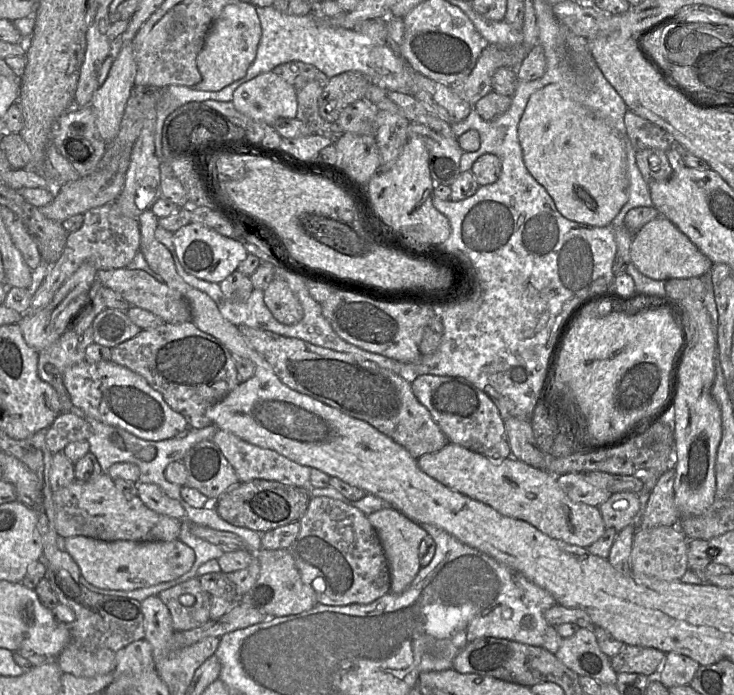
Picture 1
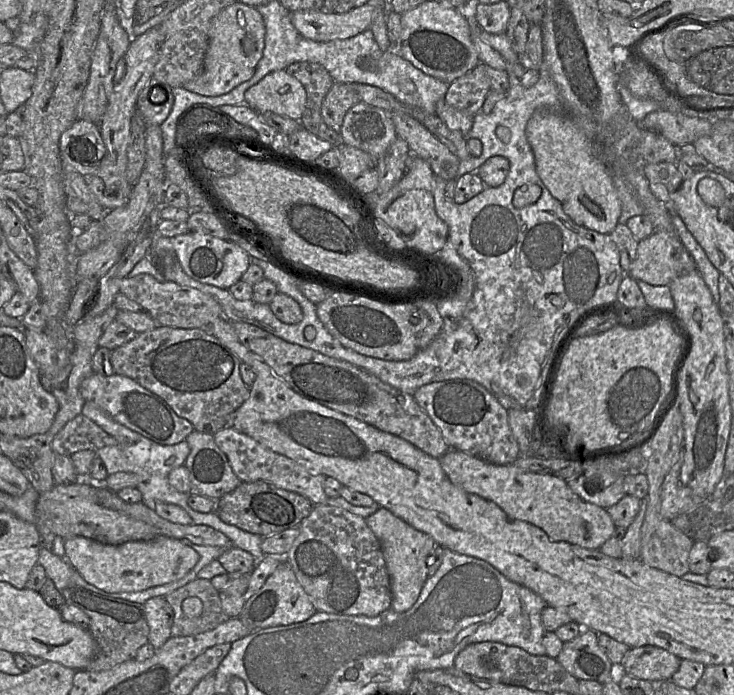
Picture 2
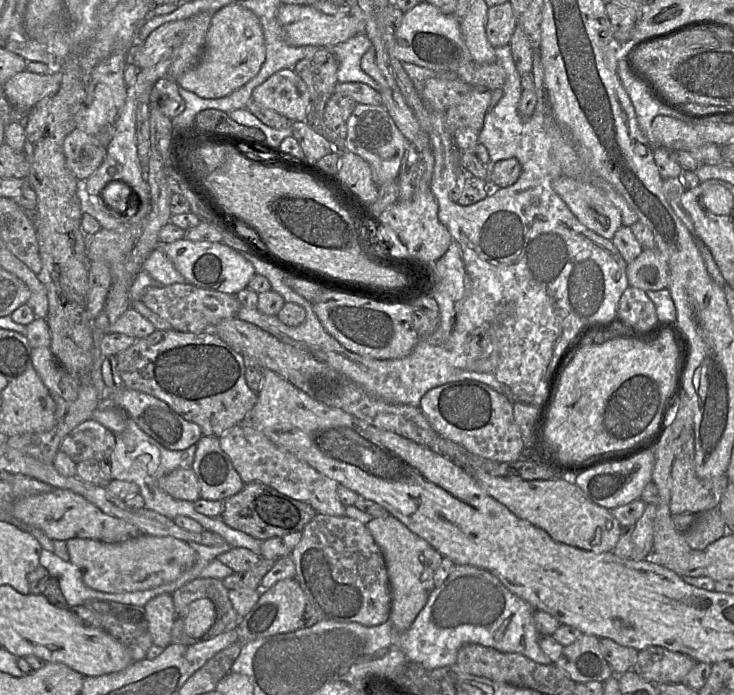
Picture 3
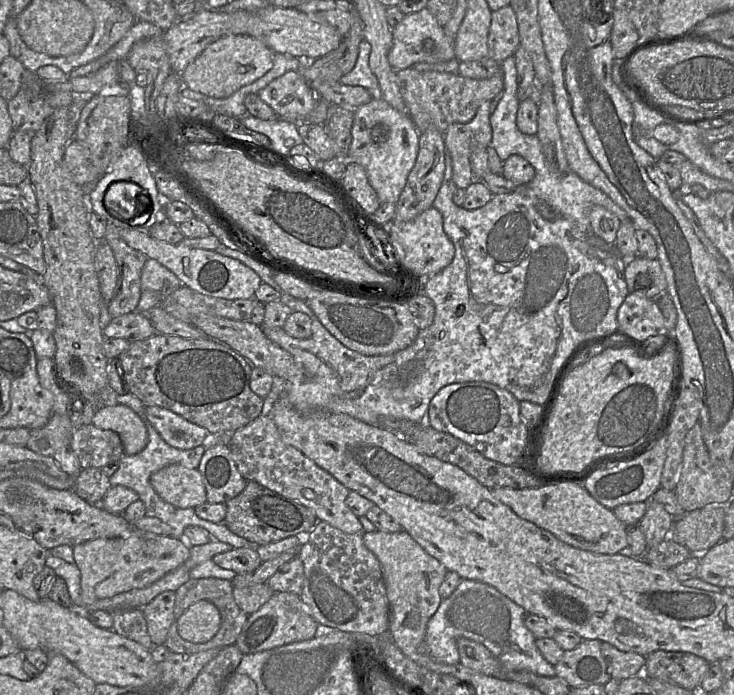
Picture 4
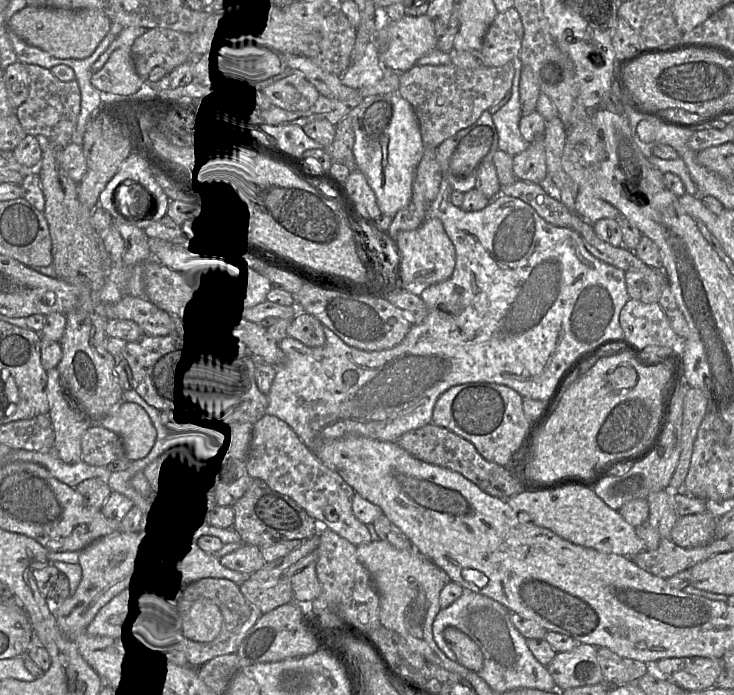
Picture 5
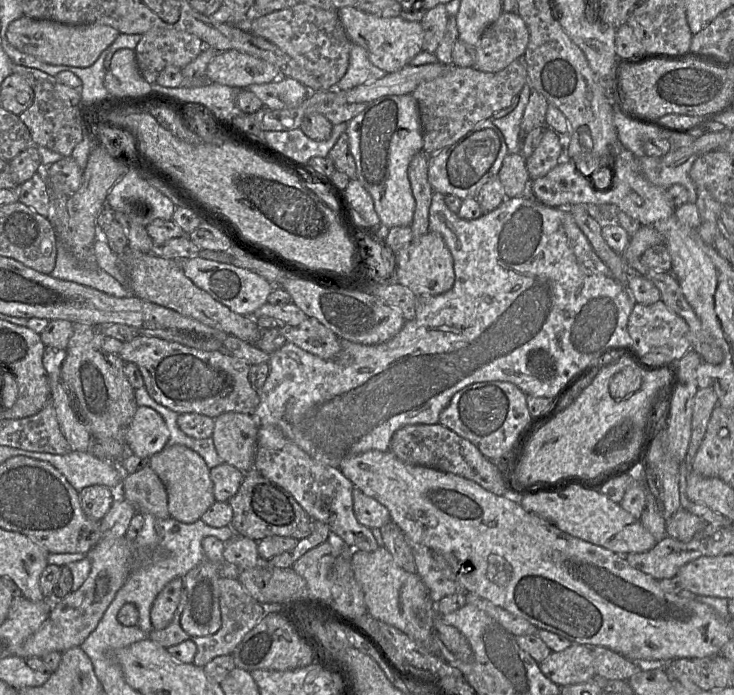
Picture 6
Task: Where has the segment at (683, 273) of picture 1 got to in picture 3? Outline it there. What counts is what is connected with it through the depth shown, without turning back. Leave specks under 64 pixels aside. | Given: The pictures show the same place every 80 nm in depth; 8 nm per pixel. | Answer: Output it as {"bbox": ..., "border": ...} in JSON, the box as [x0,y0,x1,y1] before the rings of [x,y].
{"bbox":[627,249,669,291],"border":[[[643,249],[632,262],[627,263],[629,286],[644,291],[657,291],[669,287],[669,269],[665,257],[658,249]]]}

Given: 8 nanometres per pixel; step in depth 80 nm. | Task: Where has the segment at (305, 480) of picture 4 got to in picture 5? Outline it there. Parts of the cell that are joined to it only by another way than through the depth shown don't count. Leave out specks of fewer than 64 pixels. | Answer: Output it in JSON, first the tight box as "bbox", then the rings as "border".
{"bbox":[241,414,372,546],"border":[[[263,414],[247,426],[241,467],[247,477],[264,481],[271,489],[290,497],[317,523],[326,526],[355,546],[372,541],[365,524],[352,511],[353,488],[301,441],[287,423]]]}

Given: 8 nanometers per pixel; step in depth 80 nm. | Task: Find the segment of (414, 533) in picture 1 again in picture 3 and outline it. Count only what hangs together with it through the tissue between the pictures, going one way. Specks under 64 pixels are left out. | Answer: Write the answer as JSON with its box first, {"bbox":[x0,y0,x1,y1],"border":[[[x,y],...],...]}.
{"bbox":[365,514,443,632],"border":[[[391,514],[373,518],[365,526],[380,547],[386,562],[392,594],[389,620],[399,632],[404,632],[410,628],[435,587],[434,574],[443,556]]]}

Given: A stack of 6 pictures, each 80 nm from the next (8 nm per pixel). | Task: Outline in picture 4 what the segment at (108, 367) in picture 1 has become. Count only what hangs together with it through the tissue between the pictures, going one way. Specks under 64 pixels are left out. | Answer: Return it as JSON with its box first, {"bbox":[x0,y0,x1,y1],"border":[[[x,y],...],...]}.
{"bbox":[144,405,209,450],"border":[[[147,405],[144,420],[152,425],[162,439],[170,446],[182,450],[202,445],[209,431],[171,410]]]}

